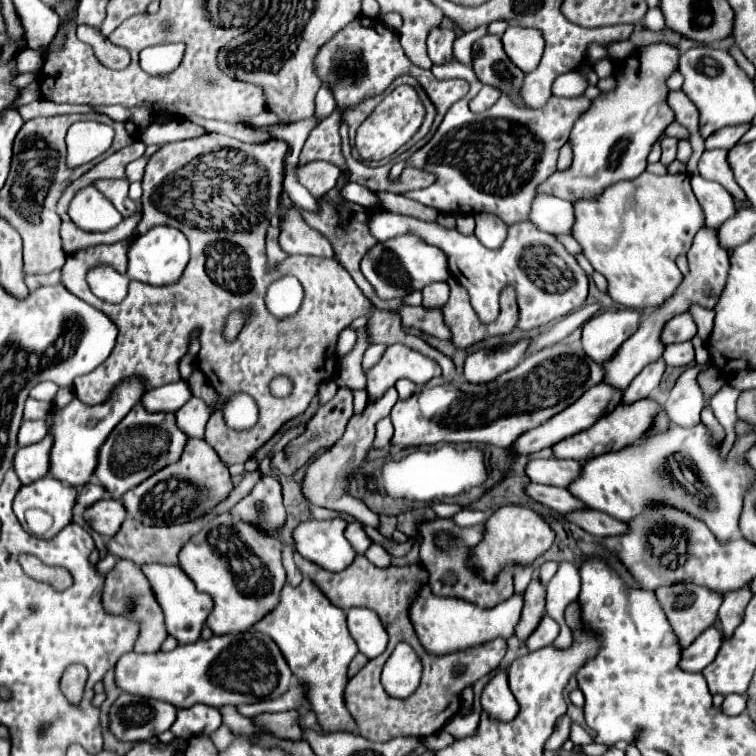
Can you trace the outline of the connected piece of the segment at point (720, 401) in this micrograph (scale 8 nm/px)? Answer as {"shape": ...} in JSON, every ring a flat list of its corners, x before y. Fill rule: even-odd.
{"shape":[[726,383,712,399,710,399,710,409,714,413,714,417,718,419,718,423,724,427,726,433,725,440,721,445,722,457,727,457,728,451,732,448,736,438,734,425,738,421,736,415,736,399,738,399,740,391,734,389,730,383]]}

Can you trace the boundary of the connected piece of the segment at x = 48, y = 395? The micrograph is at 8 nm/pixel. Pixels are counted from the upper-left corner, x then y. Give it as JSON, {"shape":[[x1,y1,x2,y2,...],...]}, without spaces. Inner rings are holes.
{"shape":[[42,381,38,383,32,391,30,391,30,397,32,399,38,399,38,401,54,401,54,395,58,391,58,385,52,383,52,381]]}

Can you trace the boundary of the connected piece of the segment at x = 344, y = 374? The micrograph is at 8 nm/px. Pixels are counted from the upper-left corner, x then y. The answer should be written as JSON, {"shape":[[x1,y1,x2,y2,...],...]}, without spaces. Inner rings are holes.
{"shape":[[360,329,356,349,352,349,352,353,348,353,340,359,340,367,338,367,338,373,334,377,340,387,344,387,344,385,348,385,350,389,364,389,366,387,366,377,360,369,360,357,364,355,366,349,368,349,366,329]]}

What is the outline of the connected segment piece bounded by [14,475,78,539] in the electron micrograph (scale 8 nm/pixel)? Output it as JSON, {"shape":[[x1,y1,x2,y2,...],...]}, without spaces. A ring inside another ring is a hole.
{"shape":[[48,475,20,489,14,501,14,513,26,531,30,531,30,525,26,523,28,509,42,509,44,513,52,515,52,525,46,531,48,535,44,535,44,539,50,539,58,535,68,523,72,523,72,509,76,505,76,495,78,495,76,487,66,485,56,477]]}

